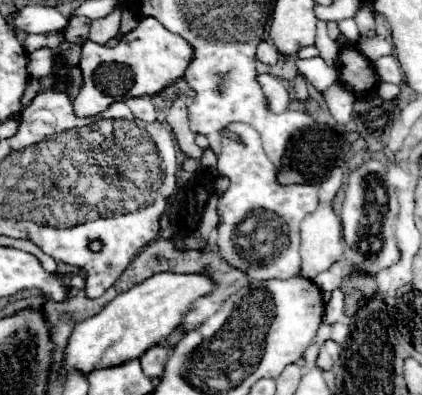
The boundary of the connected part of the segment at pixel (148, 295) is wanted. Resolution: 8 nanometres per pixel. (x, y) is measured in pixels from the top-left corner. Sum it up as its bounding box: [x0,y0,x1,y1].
[60,272,214,376]

